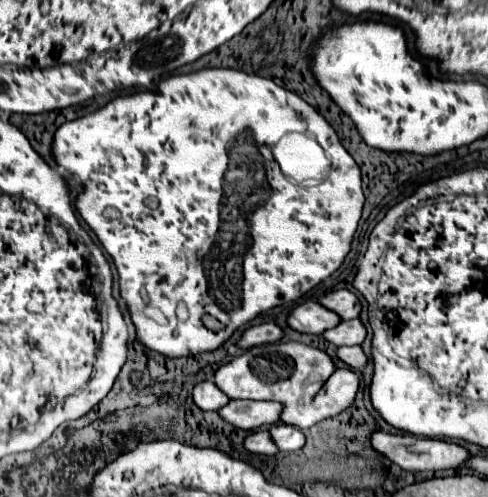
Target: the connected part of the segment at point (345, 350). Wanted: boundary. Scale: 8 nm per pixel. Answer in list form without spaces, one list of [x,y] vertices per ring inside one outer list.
[[[360,345],[354,347],[338,347],[338,357],[352,369],[362,369],[368,363],[368,357]]]

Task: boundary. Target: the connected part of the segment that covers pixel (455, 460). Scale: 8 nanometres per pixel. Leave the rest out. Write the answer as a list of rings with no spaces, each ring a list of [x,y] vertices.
[[[376,431],[372,435],[372,445],[376,447],[376,451],[380,451],[392,463],[400,465],[406,471],[454,471],[454,469],[460,469],[472,457],[472,453],[458,443],[416,437],[416,435],[390,435],[384,431]]]

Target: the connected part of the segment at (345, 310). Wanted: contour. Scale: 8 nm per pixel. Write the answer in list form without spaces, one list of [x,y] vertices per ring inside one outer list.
[[[348,289],[332,291],[332,293],[324,295],[324,297],[320,299],[320,303],[322,303],[324,307],[332,309],[334,313],[338,313],[344,321],[360,317],[360,311],[362,311],[360,299],[356,297],[356,293],[352,293],[352,291],[348,291]]]

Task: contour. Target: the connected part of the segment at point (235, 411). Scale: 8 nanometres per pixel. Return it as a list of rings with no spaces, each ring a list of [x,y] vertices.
[[[230,401],[218,413],[238,429],[254,431],[262,425],[274,425],[280,421],[284,405],[276,401]]]

